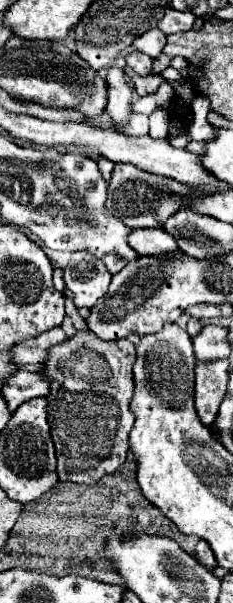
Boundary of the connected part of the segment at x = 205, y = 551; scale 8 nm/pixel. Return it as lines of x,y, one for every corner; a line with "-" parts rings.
205,540
197,542
197,560
205,566
205,568
213,568
215,566
215,558
213,558
213,550
209,548
209,544

